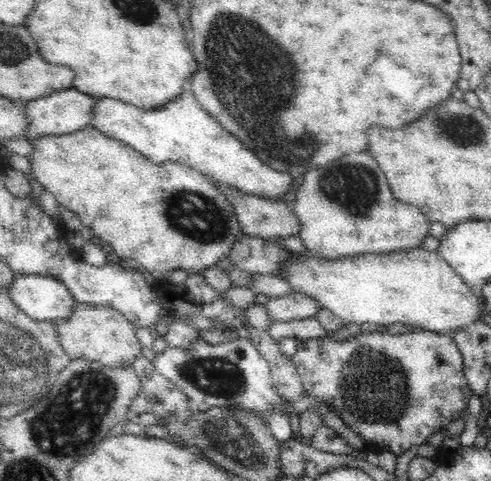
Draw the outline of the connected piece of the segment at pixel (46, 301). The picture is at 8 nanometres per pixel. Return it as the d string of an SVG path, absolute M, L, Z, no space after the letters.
M16 275L8 288L22 312L40 322L66 320L78 304L66 285L52 276Z

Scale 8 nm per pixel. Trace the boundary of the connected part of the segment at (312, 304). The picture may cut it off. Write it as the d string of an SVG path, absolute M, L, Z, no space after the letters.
M292 293L282 298L270 298L265 304L272 320L288 322L315 317L322 310L321 303L310 294Z

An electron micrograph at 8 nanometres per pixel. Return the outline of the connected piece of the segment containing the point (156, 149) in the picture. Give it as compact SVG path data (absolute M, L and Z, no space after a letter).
M185 91L182 98L160 110L139 110L118 99L95 97L95 100L98 100L98 106L89 126L101 129L106 136L116 137L154 164L180 163L258 198L282 200L282 196L292 188L292 173L270 168L262 162L253 150L246 148L242 141L218 124L198 104L191 91Z

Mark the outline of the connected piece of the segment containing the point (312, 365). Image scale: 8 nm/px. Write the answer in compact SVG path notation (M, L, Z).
M365 328L361 334L336 341L327 335L305 341L295 339L297 350L290 357L298 369L304 390L318 402L331 404L334 411L361 438L368 449L392 452L397 457L412 446L420 446L450 422L465 418L472 391L464 373L463 356L446 335L433 332L389 334L379 328Z

